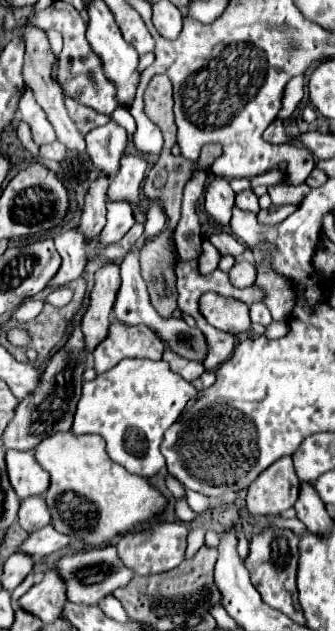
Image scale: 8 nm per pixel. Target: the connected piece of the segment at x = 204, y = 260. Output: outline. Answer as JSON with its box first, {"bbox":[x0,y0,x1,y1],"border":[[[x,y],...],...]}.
{"bbox":[198,239,221,275],"border":[[[208,239],[202,241],[201,247],[202,251],[198,258],[199,272],[202,275],[207,275],[217,268],[221,255]]]}

